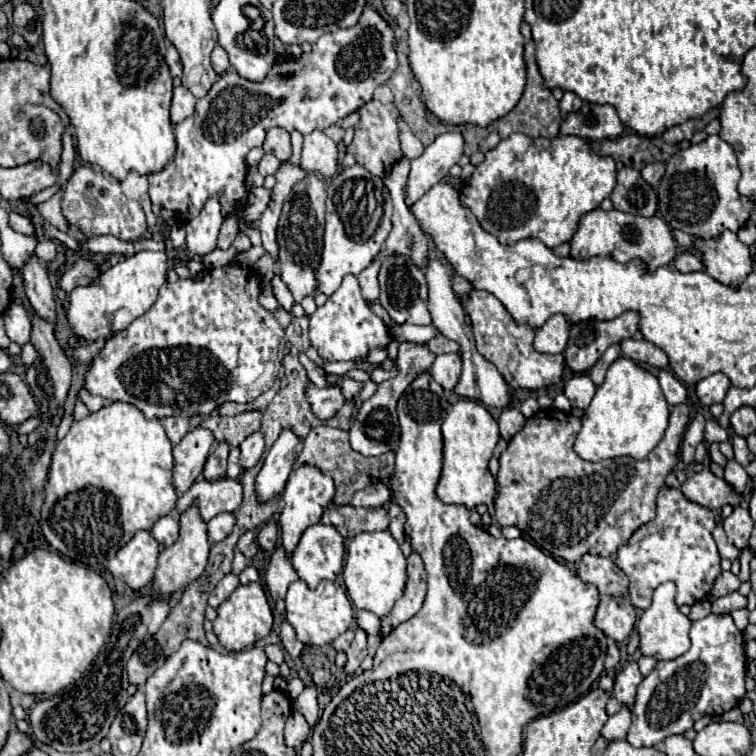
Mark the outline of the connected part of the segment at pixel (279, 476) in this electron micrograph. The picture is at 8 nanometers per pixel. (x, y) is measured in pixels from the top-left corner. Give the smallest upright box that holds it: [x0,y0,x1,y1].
[256,428,300,500]

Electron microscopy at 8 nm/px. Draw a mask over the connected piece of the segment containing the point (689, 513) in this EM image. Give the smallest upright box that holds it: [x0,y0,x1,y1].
[616,486,722,610]

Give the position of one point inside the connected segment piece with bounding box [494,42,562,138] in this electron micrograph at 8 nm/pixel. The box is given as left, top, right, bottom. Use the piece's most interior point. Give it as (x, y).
(537, 114)

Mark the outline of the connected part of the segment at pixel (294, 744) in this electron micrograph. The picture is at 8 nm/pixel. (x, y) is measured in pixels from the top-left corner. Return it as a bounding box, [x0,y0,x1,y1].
[284,712,310,752]

